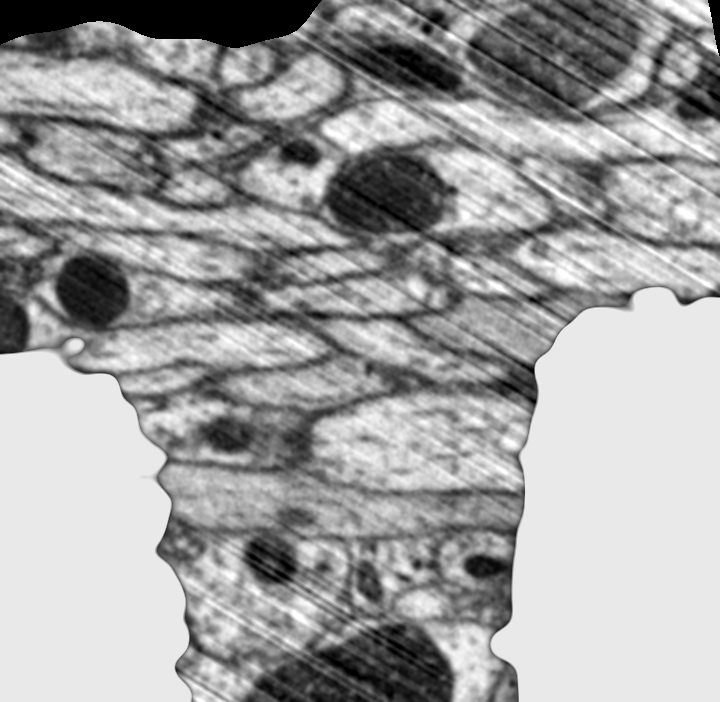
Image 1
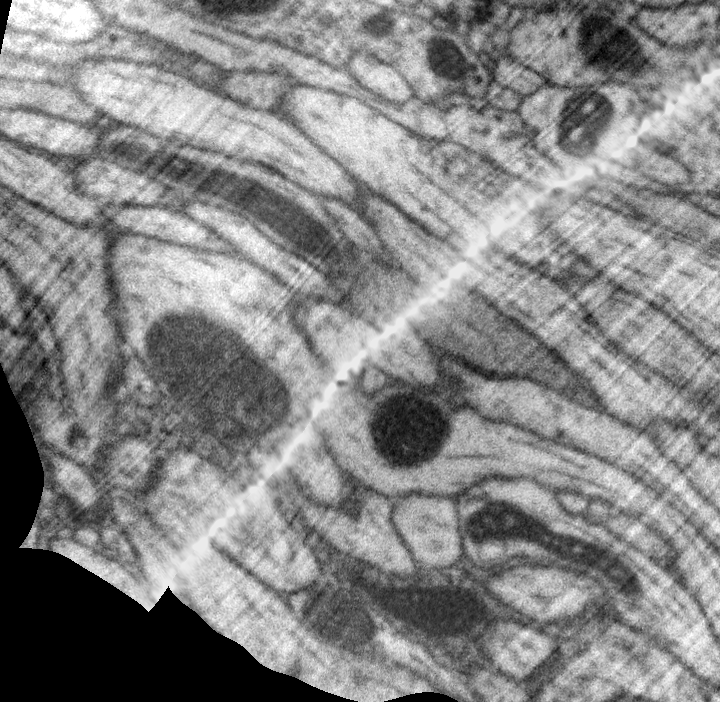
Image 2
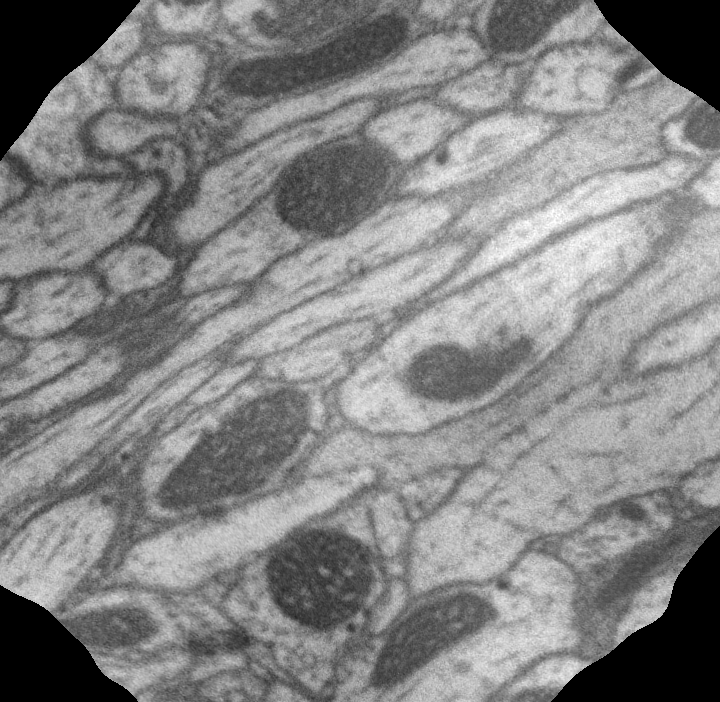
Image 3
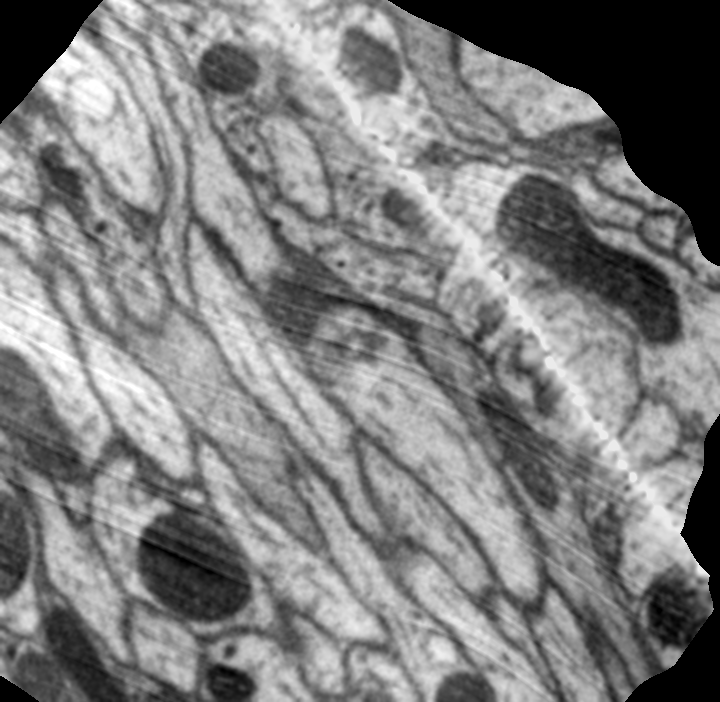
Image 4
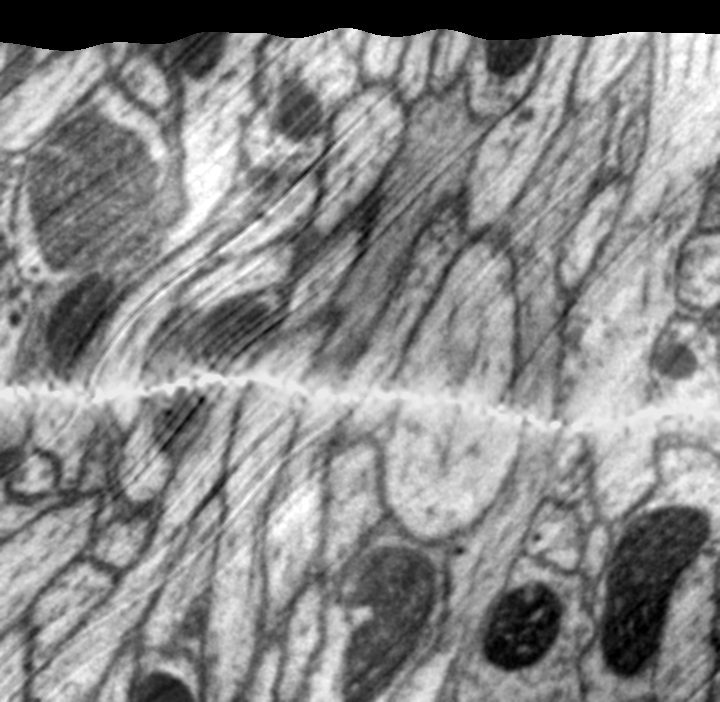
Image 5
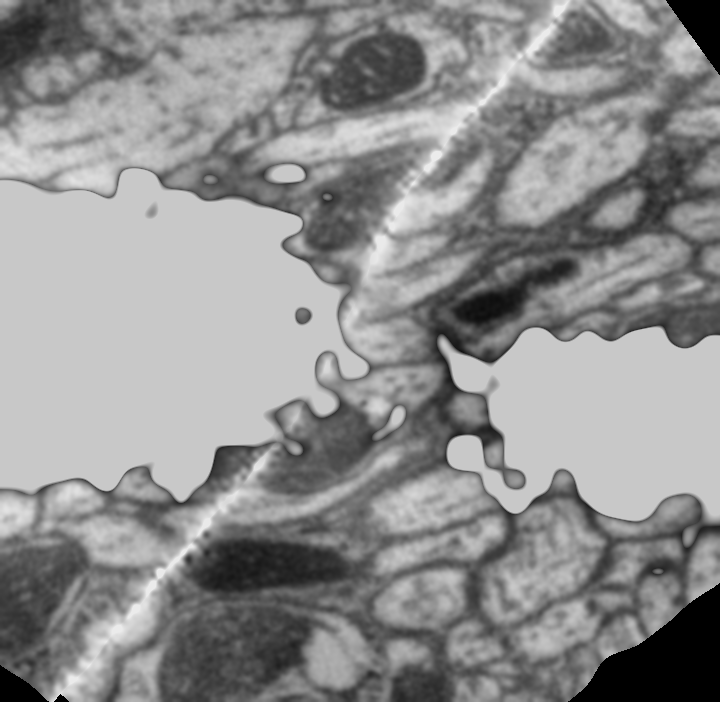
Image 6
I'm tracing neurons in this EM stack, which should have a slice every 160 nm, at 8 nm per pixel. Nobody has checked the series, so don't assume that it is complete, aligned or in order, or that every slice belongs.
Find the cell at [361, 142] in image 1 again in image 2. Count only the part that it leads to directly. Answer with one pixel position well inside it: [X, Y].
[431, 525]

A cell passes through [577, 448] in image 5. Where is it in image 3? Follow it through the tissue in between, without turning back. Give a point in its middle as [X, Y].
[421, 498]

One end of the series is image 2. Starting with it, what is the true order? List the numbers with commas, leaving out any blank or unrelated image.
2, 4, 1, 5, 3, 6

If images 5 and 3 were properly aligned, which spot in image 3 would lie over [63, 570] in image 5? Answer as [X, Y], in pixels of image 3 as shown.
[26, 279]

